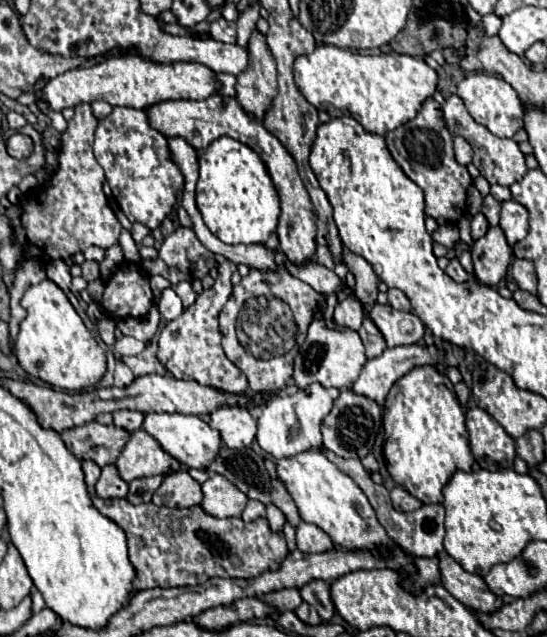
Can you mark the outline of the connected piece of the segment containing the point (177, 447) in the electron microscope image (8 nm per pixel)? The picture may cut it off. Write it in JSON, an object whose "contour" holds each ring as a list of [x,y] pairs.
{"contour":[[[147,413],[143,421],[143,429],[153,435],[163,451],[167,451],[171,457],[175,457],[185,467],[195,467],[201,471],[207,471],[209,465],[217,459],[219,449],[223,445],[219,431],[211,429],[209,423],[199,419],[197,415],[179,415],[179,413]]]}

